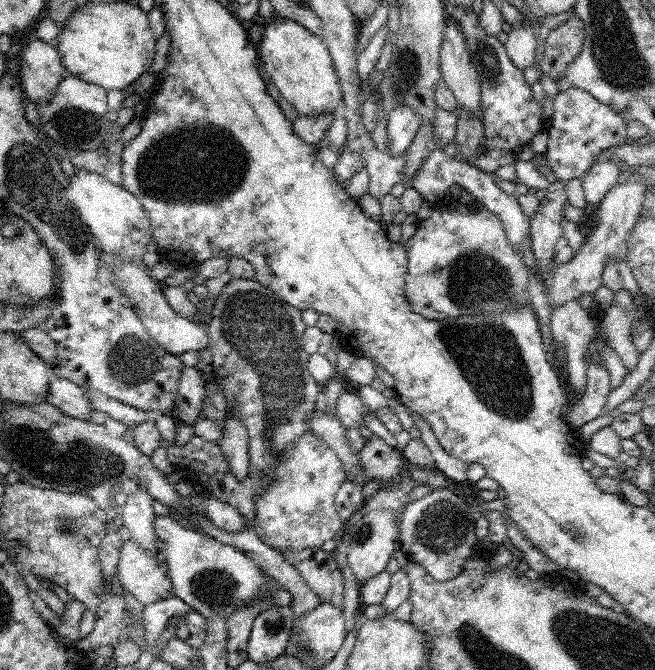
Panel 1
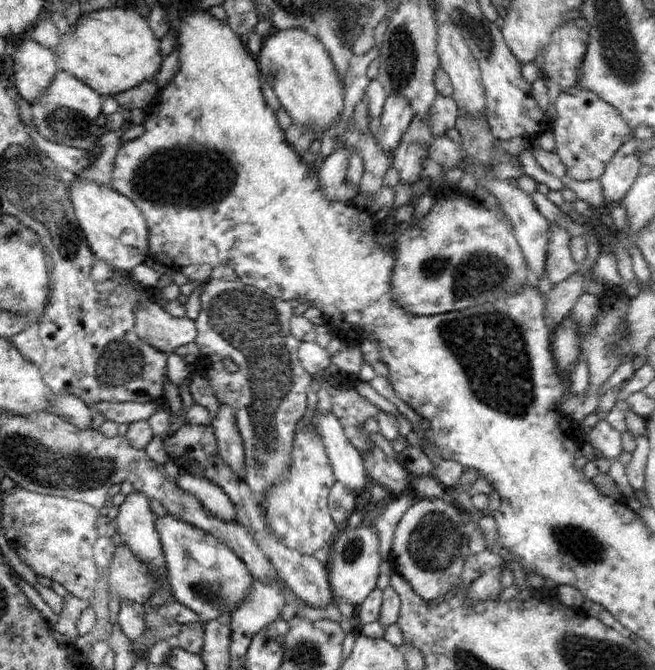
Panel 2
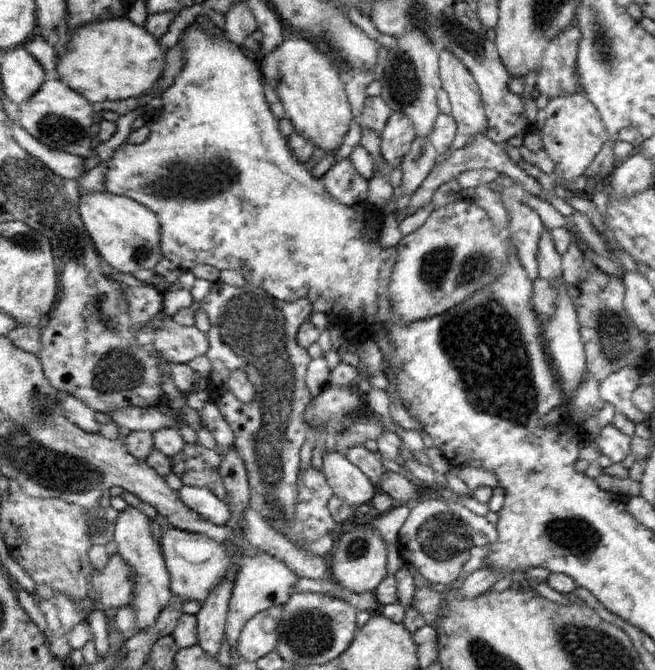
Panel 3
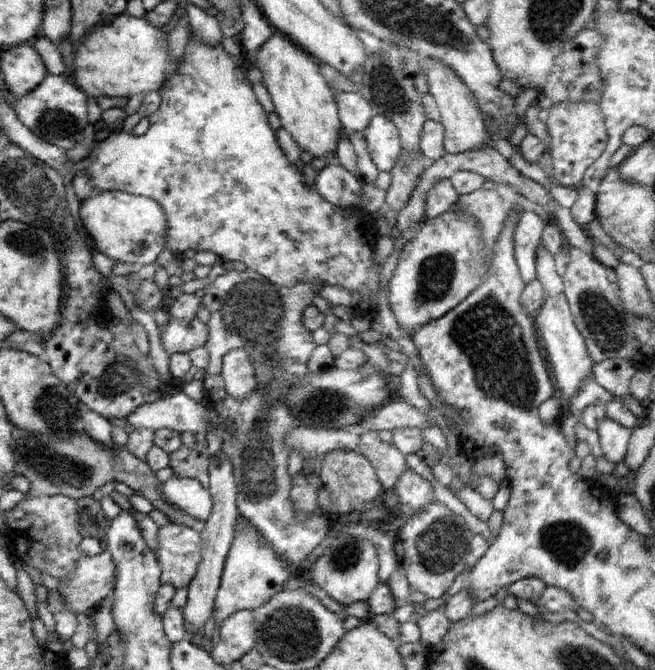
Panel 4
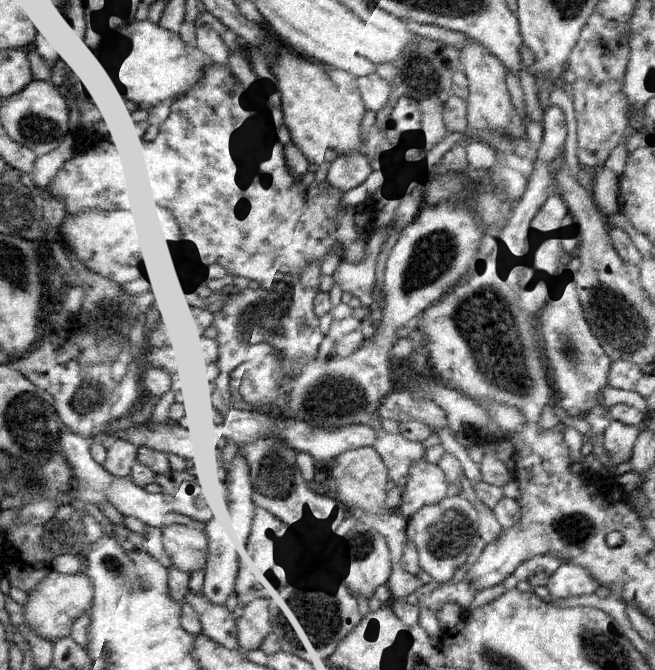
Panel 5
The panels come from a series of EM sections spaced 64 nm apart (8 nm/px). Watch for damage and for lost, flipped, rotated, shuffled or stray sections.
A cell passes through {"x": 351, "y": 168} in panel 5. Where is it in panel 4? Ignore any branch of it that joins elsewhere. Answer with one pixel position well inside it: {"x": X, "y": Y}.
{"x": 338, "y": 185}

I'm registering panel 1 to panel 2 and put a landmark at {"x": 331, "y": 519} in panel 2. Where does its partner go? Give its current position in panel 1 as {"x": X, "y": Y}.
{"x": 335, "y": 516}

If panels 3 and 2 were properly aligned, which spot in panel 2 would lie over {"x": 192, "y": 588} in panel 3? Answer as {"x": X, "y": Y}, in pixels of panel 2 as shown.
{"x": 196, "y": 595}

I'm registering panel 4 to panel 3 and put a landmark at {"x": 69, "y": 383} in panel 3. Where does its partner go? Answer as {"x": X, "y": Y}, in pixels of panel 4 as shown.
{"x": 81, "y": 387}

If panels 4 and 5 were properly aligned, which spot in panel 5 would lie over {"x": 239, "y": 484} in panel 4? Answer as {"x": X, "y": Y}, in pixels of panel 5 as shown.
{"x": 259, "y": 479}

